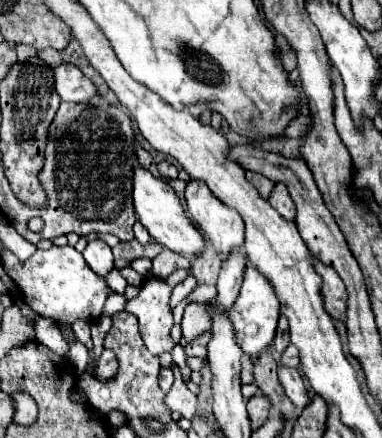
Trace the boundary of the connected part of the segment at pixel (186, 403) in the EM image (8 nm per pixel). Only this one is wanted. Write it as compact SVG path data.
M175 362L171 369L175 380L164 398L164 402L171 411L178 411L184 418L190 420L197 411L197 397L185 385L180 369Z

